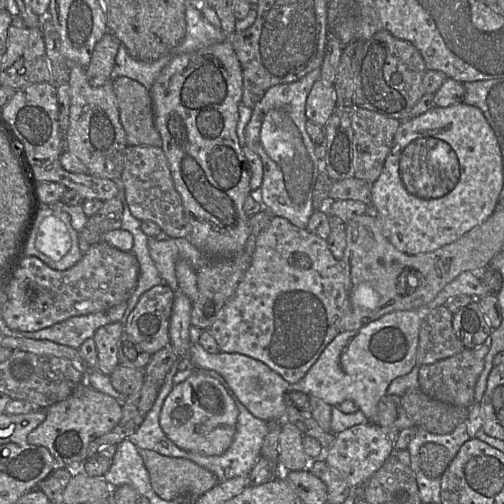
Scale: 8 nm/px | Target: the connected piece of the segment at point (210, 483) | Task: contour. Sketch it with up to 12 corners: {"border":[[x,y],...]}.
{"border":[[138,449],[154,491],[194,500],[219,482],[185,458]]}

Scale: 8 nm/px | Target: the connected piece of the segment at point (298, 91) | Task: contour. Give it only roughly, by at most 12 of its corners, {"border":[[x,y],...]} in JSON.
{"border":[[321,68],[269,88],[247,147],[265,210],[306,228],[322,161],[306,130]]}

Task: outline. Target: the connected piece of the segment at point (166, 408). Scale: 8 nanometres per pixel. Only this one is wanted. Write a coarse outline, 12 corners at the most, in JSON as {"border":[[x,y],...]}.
{"border":[[215,378],[174,384],[159,423],[179,448],[231,445],[238,409]]}

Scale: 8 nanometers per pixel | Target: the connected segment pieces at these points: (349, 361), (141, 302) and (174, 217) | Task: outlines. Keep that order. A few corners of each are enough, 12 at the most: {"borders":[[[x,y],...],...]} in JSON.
{"borders":[[[463,272],[427,305],[343,331],[292,388],[368,421],[417,364],[423,319],[488,294]],[[175,292],[140,296],[123,325],[150,355],[170,343]],[[127,145],[120,178],[135,218],[170,238],[191,225],[161,147]]]}

